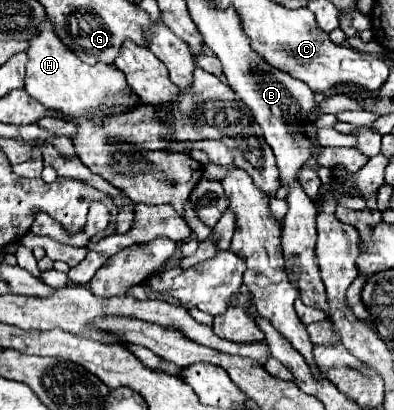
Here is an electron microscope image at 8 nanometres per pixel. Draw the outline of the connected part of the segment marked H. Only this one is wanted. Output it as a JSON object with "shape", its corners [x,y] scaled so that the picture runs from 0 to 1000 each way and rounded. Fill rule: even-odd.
{"shape":[[[117,49],[112,68],[76,98],[66,122],[71,156],[66,156],[66,224],[91,239],[107,259],[132,268],[157,268],[178,288],[213,288],[213,293],[264,293],[259,278],[234,278],[259,249],[279,244],[305,220],[330,220],[320,205],[315,180],[279,156],[239,156],[223,161],[193,132],[152,102],[142,88],[132,54]]]}

